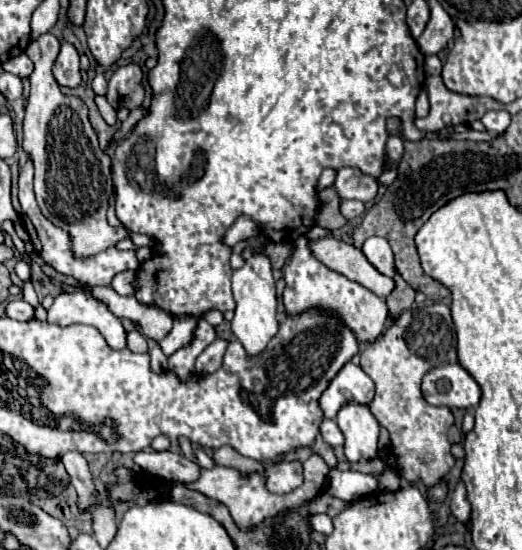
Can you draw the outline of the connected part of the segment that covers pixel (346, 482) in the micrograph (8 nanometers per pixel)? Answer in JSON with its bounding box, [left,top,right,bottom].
[325,468,377,502]

